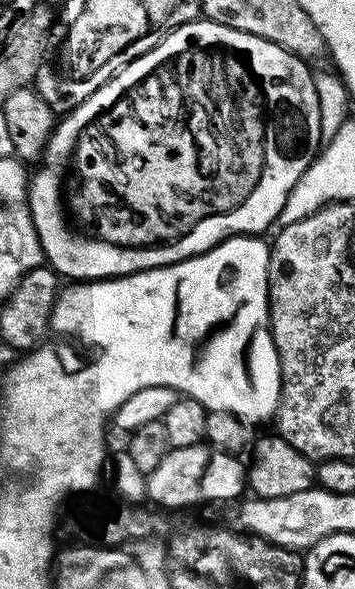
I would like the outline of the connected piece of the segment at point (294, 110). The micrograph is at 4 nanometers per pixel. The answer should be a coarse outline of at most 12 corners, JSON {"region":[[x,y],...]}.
{"region":[[208,19],[54,124],[77,283],[264,234],[323,145],[310,66]]}

